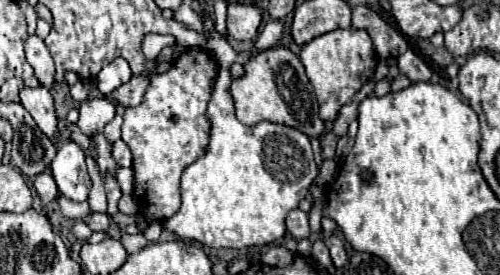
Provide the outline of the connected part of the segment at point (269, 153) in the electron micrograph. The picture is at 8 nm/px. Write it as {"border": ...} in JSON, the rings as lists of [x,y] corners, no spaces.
{"border":[[[206,17],[204,25],[210,33],[206,49],[210,49],[214,58],[220,61],[220,73],[208,105],[212,121],[210,143],[206,155],[184,169],[182,207],[162,225],[180,239],[198,241],[214,249],[242,249],[274,243],[284,237],[286,215],[308,195],[308,189],[318,175],[310,139],[298,129],[286,125],[262,121],[256,127],[248,127],[236,119],[230,95],[230,65],[244,62],[254,53],[235,53],[228,41],[214,31],[214,21],[210,17]]]}

